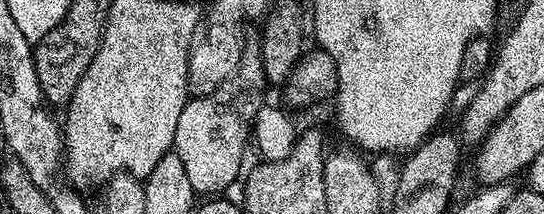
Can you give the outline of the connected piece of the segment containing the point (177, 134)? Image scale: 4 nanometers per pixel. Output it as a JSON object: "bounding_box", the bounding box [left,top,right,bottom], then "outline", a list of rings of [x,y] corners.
{"bounding_box":[173,43,266,195],"outline":[[[256,43],[245,44],[242,59],[236,68],[236,75],[227,86],[214,91],[208,97],[190,99],[178,115],[178,131],[174,131],[173,150],[182,159],[186,175],[190,178],[193,194],[220,195],[236,181],[240,173],[240,160],[244,148],[249,148],[252,125],[261,107],[266,104],[264,97],[266,82],[262,71],[262,55]]]}

